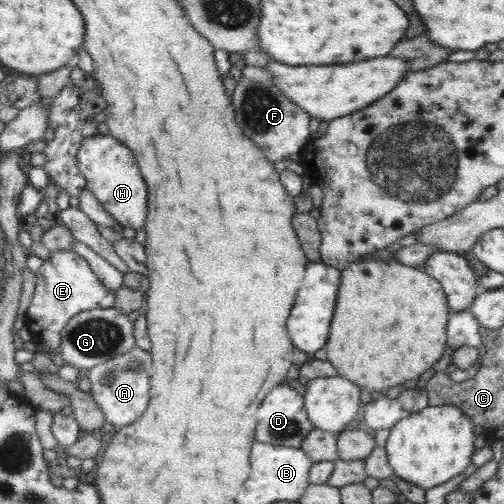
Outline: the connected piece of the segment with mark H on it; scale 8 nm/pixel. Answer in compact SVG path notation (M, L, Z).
M96 134L82 140L76 159L86 179L86 188L92 191L104 210L109 212L122 228L144 230L148 212L148 188L139 172L136 158L128 147L109 134Z

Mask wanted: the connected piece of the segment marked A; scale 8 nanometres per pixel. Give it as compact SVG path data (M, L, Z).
M134 347L123 355L101 362L88 370L88 380L92 385L89 393L95 404L102 410L106 421L116 428L127 426L147 410L151 395L149 394L153 374L151 353Z

